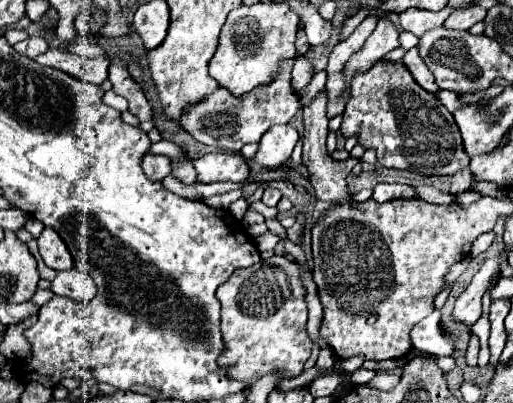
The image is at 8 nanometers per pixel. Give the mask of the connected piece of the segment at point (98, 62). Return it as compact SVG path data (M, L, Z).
M48 48L48 52L44 52L36 58L36 62L42 66L62 70L74 78L80 78L82 82L100 86L108 78L110 58L108 56L86 58L86 56L78 56L78 54L60 50L60 48Z

